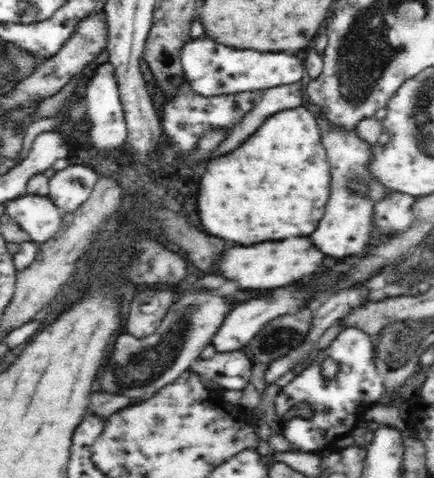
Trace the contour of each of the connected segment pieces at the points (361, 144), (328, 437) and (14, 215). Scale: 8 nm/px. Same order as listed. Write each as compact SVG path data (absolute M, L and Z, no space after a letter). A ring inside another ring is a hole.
M314 114L322 132L322 144L326 146L326 154L330 154L332 166L332 186L330 186L330 200L326 204L324 216L318 228L310 234L312 244L324 255L357 256L364 252L368 238L372 232L372 215L374 203L380 201L392 191L382 187L370 171L368 166L373 160L372 148L358 137L356 132L340 132L332 129L320 114Z
M346 327L326 349L315 351L311 364L280 389L275 402L279 417L286 416L303 401L312 409L312 418L297 415L283 422L282 435L293 445L290 451L313 453L326 446L331 449L336 440L349 434L359 423L367 408L378 403L384 396L385 386L379 377L374 356L375 348L370 335L356 327ZM327 356L339 364L339 370L332 379L322 376L322 362Z
M22 195L3 202L5 214L34 243L50 240L62 226L63 213L48 196Z

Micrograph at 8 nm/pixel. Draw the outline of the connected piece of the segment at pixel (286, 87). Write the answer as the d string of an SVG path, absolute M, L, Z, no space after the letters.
M305 81L293 82L292 84L281 84L267 88L263 92L262 100L254 106L254 109L238 124L230 134L220 142L220 146L212 152L212 158L224 156L226 152L238 148L258 126L272 114L282 110L294 109L302 104Z

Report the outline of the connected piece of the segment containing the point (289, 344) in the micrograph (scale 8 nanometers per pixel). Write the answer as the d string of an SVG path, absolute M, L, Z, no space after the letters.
M304 306L294 314L274 318L248 342L246 352L255 362L266 365L286 356L288 350L304 344L304 338L312 326L312 316L313 308Z

